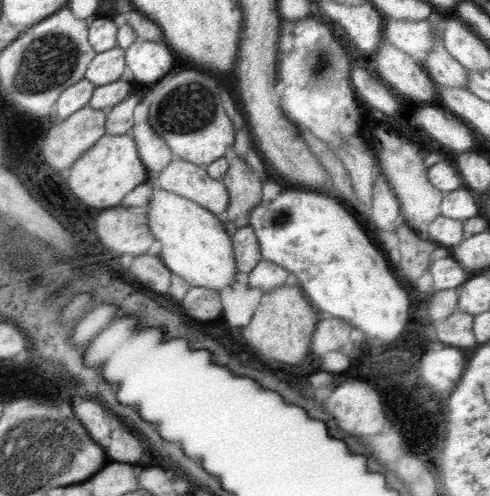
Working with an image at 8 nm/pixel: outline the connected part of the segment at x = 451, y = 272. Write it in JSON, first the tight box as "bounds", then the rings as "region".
{"bounds":[428,254,468,290],"region":[[[436,254],[432,258],[428,274],[432,276],[432,290],[460,288],[468,280],[468,270],[462,270],[460,264],[446,254]]]}

